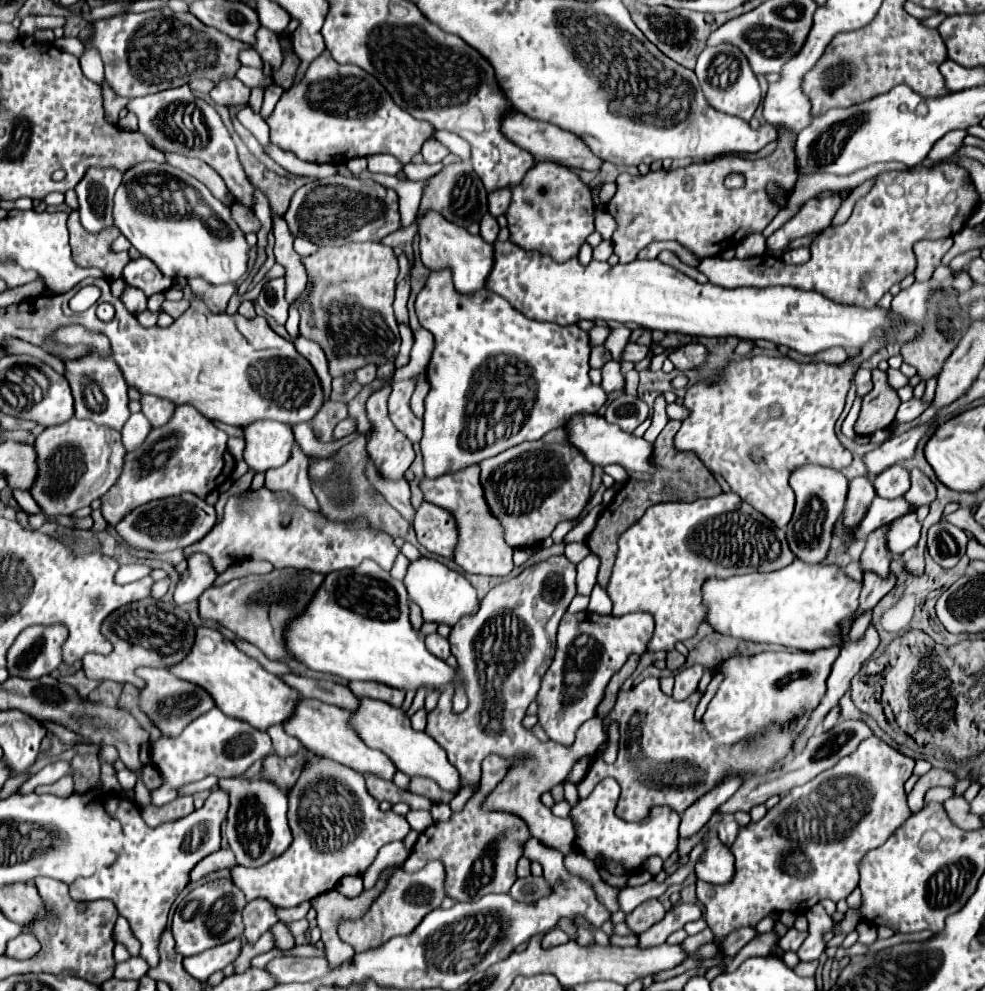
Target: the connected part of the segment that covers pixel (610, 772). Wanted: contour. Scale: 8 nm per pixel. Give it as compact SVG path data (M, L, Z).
M647 677L629 691L619 691L611 713L603 719L605 729L609 723L619 725L617 761L607 765L599 757L593 759L587 777L577 785L579 797L585 799L601 779L615 777L621 785L621 799L617 805L617 815L621 819L643 821L653 807L671 807L673 811L683 813L695 799L705 795L713 783L717 783L721 767L765 773L777 759L781 759L781 755L785 755L785 751L789 751L795 731L789 731L789 735L769 735L769 739L757 743L757 747L729 747L729 751L711 753L713 749L709 749L701 723L693 719L699 699L701 695L695 693L687 701L675 701L661 691L657 677Z

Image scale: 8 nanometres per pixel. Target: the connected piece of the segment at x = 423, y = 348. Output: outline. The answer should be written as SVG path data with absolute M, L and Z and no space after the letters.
M419 329L415 333L415 343L413 343L413 349L411 349L409 363L403 365L403 367L399 367L395 371L395 375L393 375L391 381L409 379L413 375L425 373L425 369L429 365L429 359L431 359L431 351L433 351L433 335L427 329Z

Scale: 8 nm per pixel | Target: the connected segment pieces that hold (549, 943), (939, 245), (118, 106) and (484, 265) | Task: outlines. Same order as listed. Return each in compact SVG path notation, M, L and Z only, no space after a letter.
M557 929L557 931L551 931L551 933L543 935L543 939L541 939L541 947L543 947L543 949L551 949L551 947L557 947L557 945L567 943L567 941L569 941L569 935Z
M943 237L935 241L917 241L915 243L915 257L917 257L917 269L915 277L917 281L925 281L931 277L935 267L939 267L941 257L951 249L953 237Z
M103 83L103 95L105 95L105 119L107 119L107 123L117 125L119 111L125 107L125 99L113 95L113 91L109 91L107 83Z
M431 211L429 215L419 217L419 247L421 247L421 261L427 269L431 271L451 269L453 285L459 293L471 295L487 287L491 269L495 265L495 257L493 245L485 243L479 235L471 235L467 229L449 223L443 219L443 215L433 215Z

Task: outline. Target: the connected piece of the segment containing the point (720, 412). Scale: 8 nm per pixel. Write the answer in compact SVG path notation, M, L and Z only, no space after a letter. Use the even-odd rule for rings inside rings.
M881 343L843 365L797 363L781 357L751 357L731 363L719 385L699 383L687 389L683 405L689 409L689 417L681 423L675 443L679 449L697 453L713 473L729 483L733 493L763 511L777 527L785 527L795 505L787 483L793 467L817 463L841 471L851 463L851 453L835 435L835 423L855 369L879 347Z

